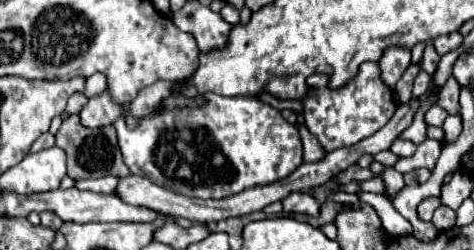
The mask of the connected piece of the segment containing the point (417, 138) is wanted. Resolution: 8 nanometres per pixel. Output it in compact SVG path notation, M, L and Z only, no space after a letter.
M428 95L422 97L422 107L416 111L414 123L400 135L402 139L408 139L412 143L422 143L426 139L426 123L424 123L424 113L428 111L428 103L432 103L432 99L428 99Z

